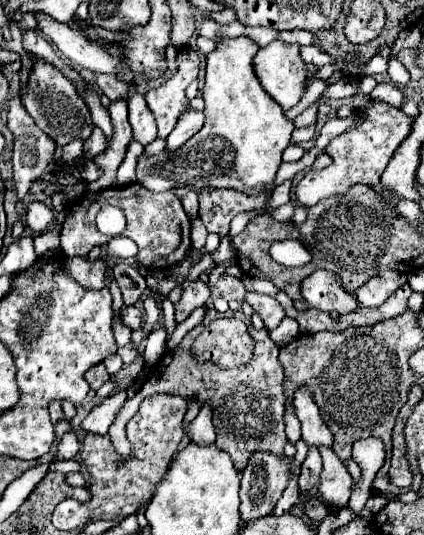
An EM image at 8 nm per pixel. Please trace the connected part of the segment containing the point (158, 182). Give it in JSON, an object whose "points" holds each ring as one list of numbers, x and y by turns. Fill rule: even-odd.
{"points":[[214,38,216,50,206,56,206,82,202,90,206,122,200,134,192,136,172,154,138,158,138,182,152,192,166,192,178,186,190,188,234,188,246,194,272,188,282,152,290,144,294,122,284,118,284,110,268,96,256,78,252,60,260,46,248,38]]}

